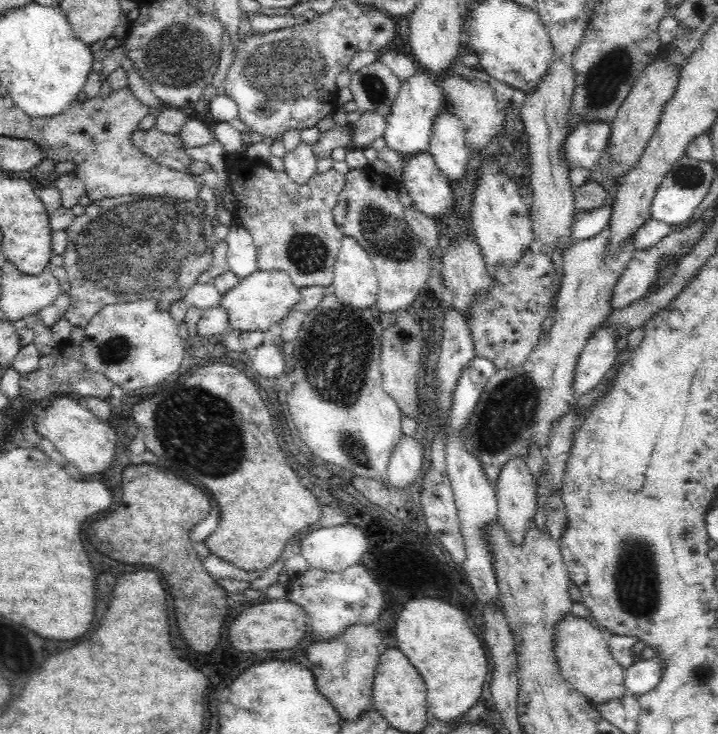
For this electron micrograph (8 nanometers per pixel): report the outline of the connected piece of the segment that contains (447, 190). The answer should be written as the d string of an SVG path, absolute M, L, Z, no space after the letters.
M430 151L416 153L410 157L402 157L399 153L398 155L404 161L399 183L408 192L411 200L413 200L413 206L420 210L420 213L428 215L428 217L435 220L450 212L450 208L452 208L450 180L437 168L437 164Z

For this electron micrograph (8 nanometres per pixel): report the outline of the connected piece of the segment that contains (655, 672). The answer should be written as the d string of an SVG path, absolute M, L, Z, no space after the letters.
M654 657L649 660L638 660L624 670L623 679L626 692L636 698L650 693L662 678L662 659Z

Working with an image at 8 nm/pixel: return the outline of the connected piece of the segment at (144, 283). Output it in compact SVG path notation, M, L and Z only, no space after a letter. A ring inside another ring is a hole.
M120 195L116 198L105 198L89 205L85 206L84 214L82 216L76 216L74 221L65 230L67 234L68 244L66 250L62 255L63 267L66 270L69 281L70 290L67 292L70 304L68 304L67 311L65 312L65 319L70 322L70 328L78 327L84 329L85 326L94 318L94 315L102 310L103 306L112 303L129 303L134 301L140 301L144 299L156 299L156 304L160 310L166 310L171 307L172 302L178 301L183 298L188 292L188 289L192 289L192 286L197 284L197 278L199 274L202 274L204 270L208 270L208 266L211 265L213 249L217 244L217 240L214 239L213 224L211 219L205 215L205 212L200 209L200 206L196 205L196 201L184 201L181 199L175 199L168 197L167 195Z

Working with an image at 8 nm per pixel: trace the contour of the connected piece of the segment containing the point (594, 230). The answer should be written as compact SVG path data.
M616 181L610 188L604 188L604 199L600 202L602 203L600 208L596 206L587 212L577 211L575 213L571 229L573 242L592 238L609 224L619 182Z

